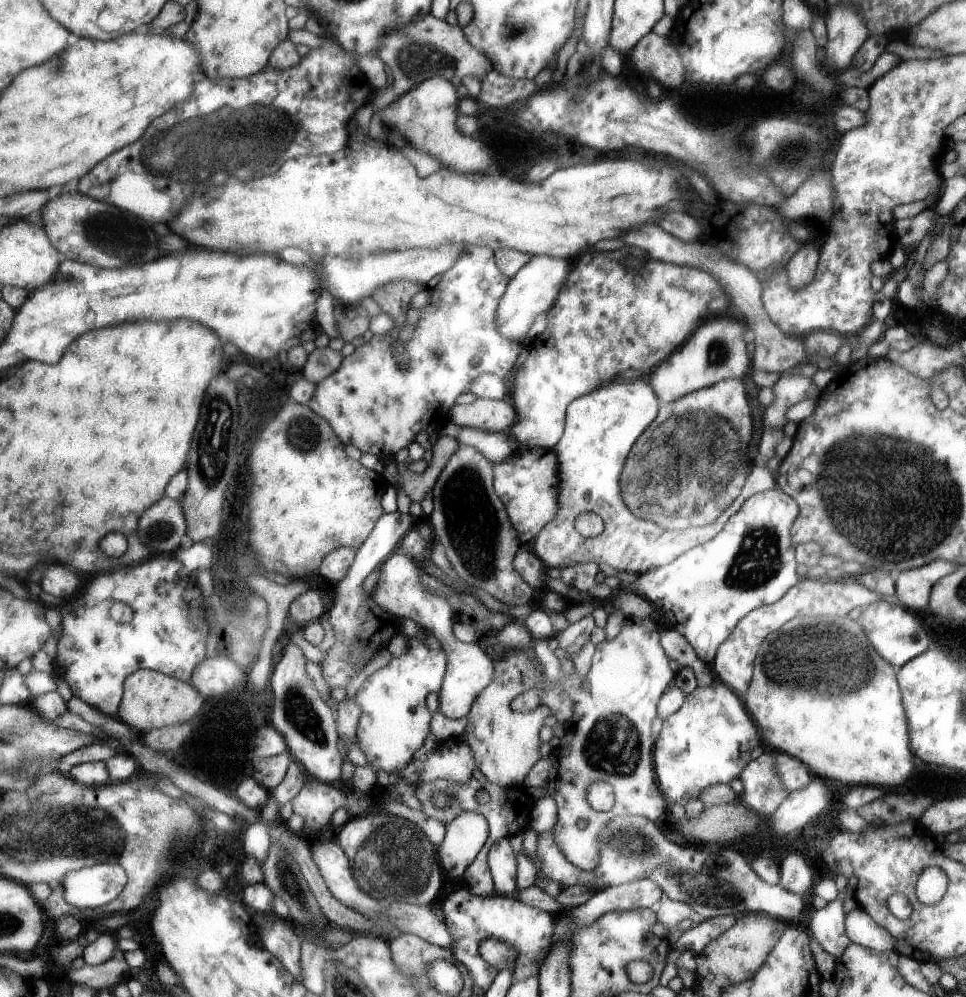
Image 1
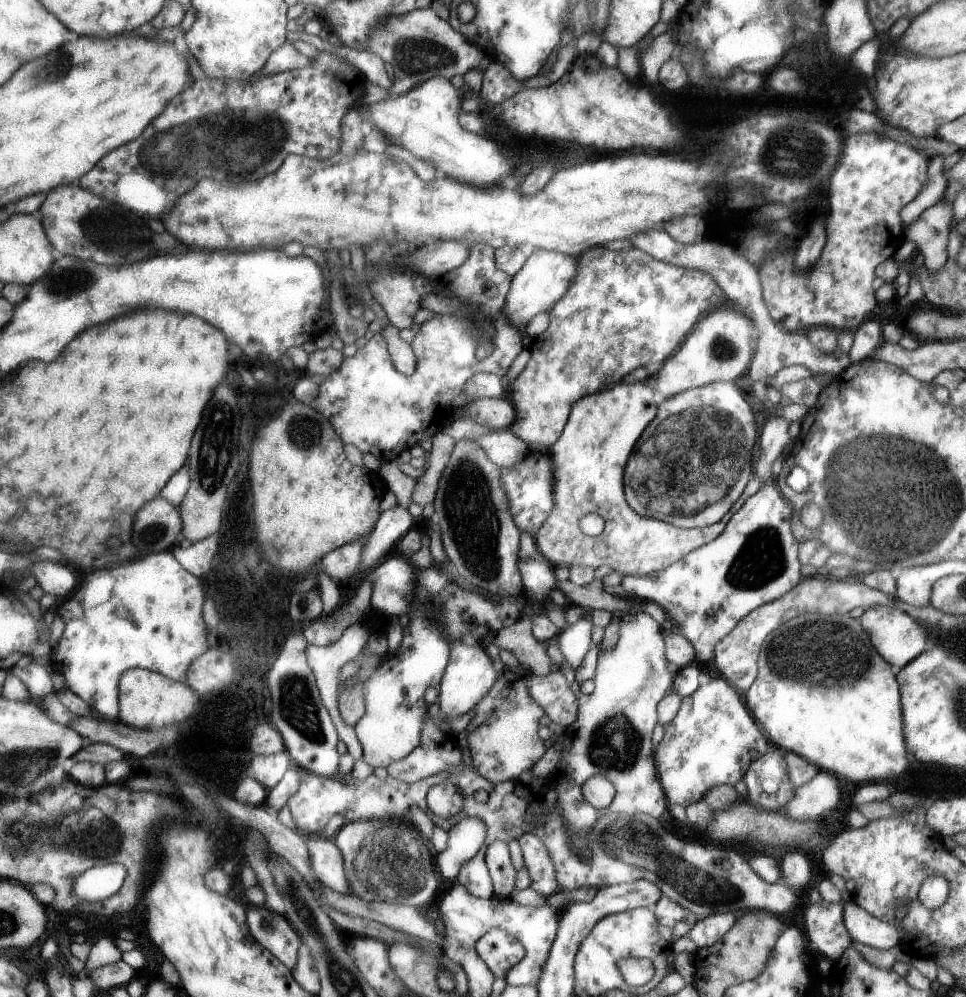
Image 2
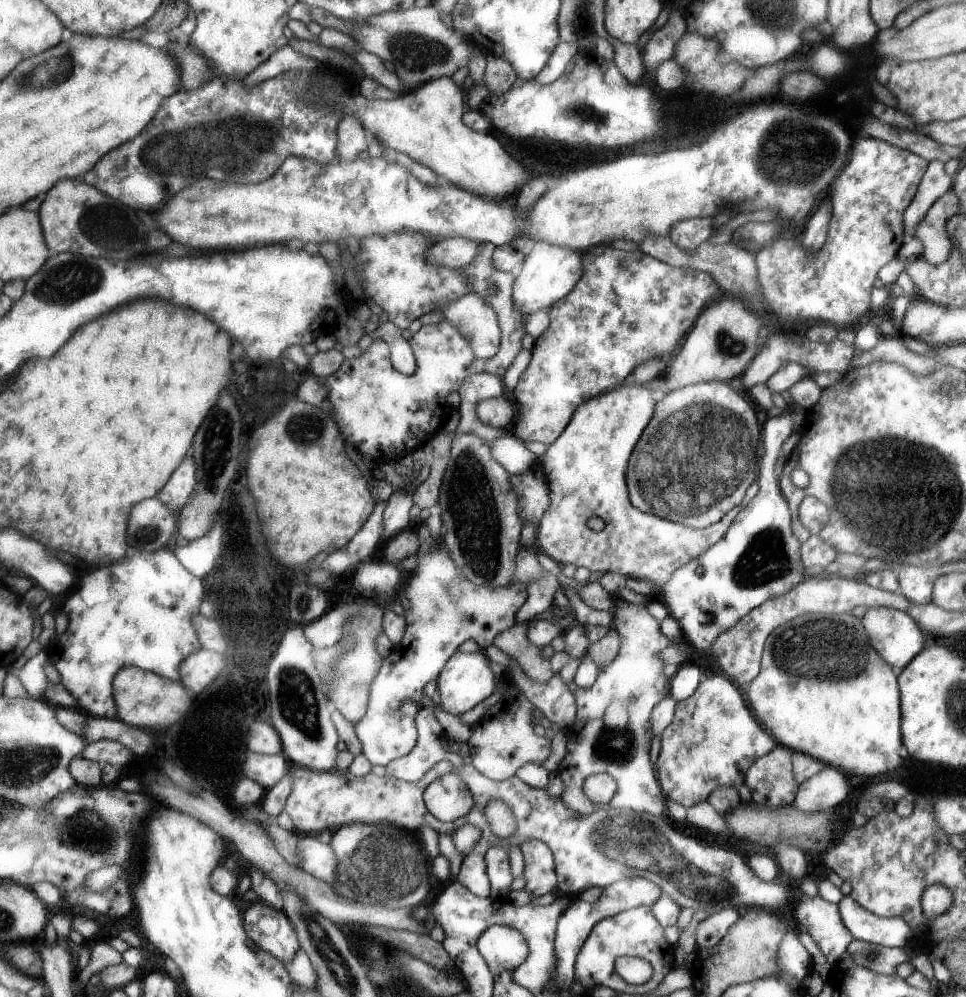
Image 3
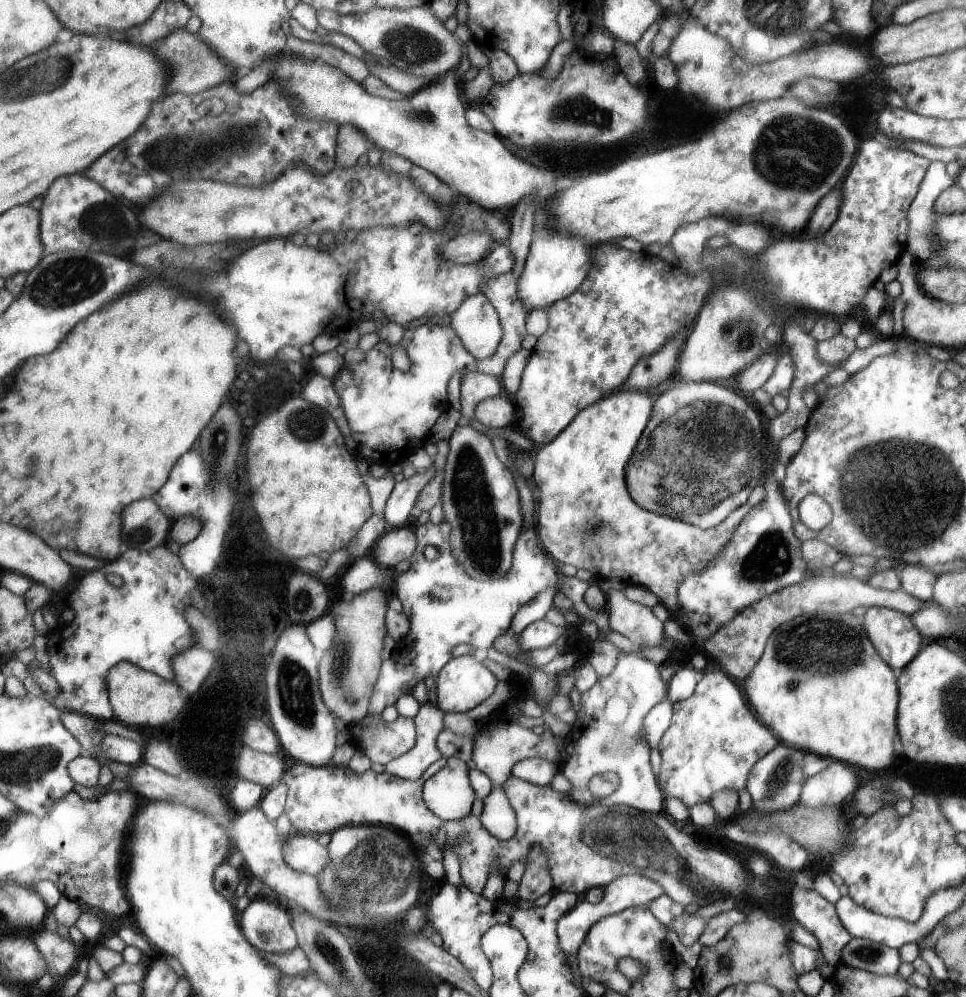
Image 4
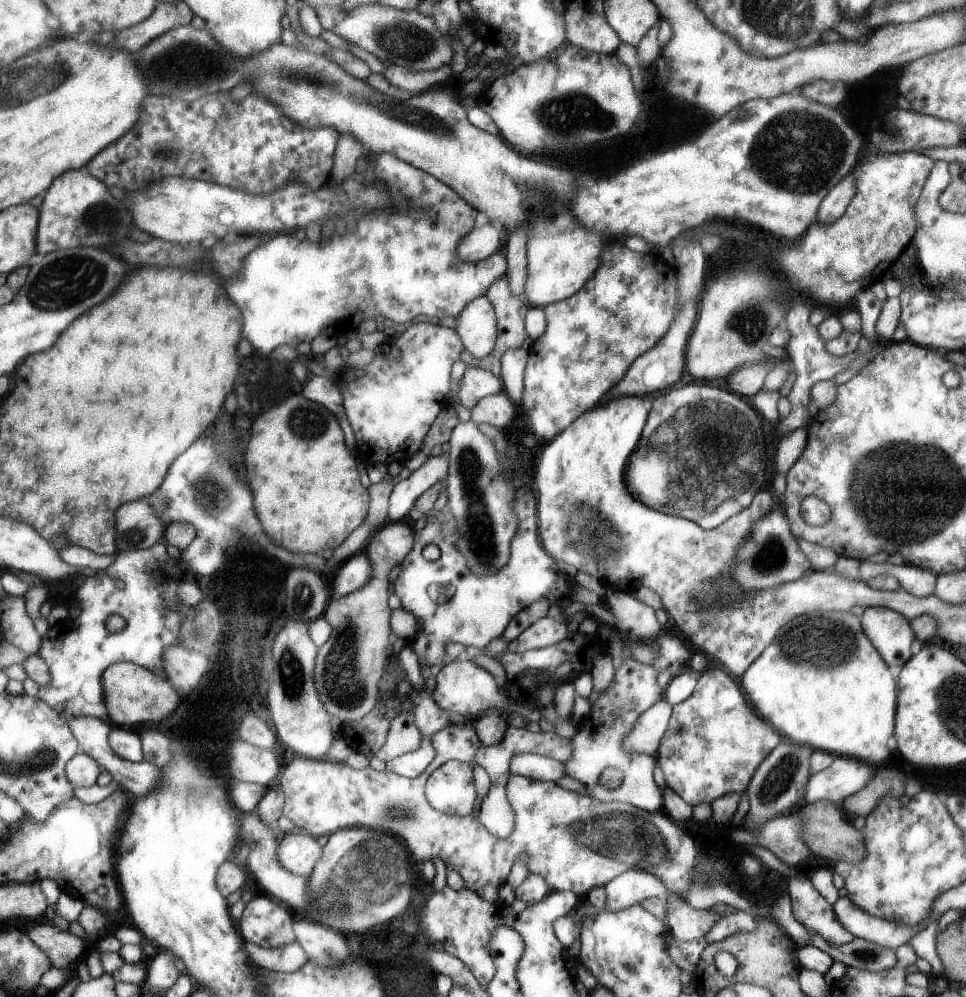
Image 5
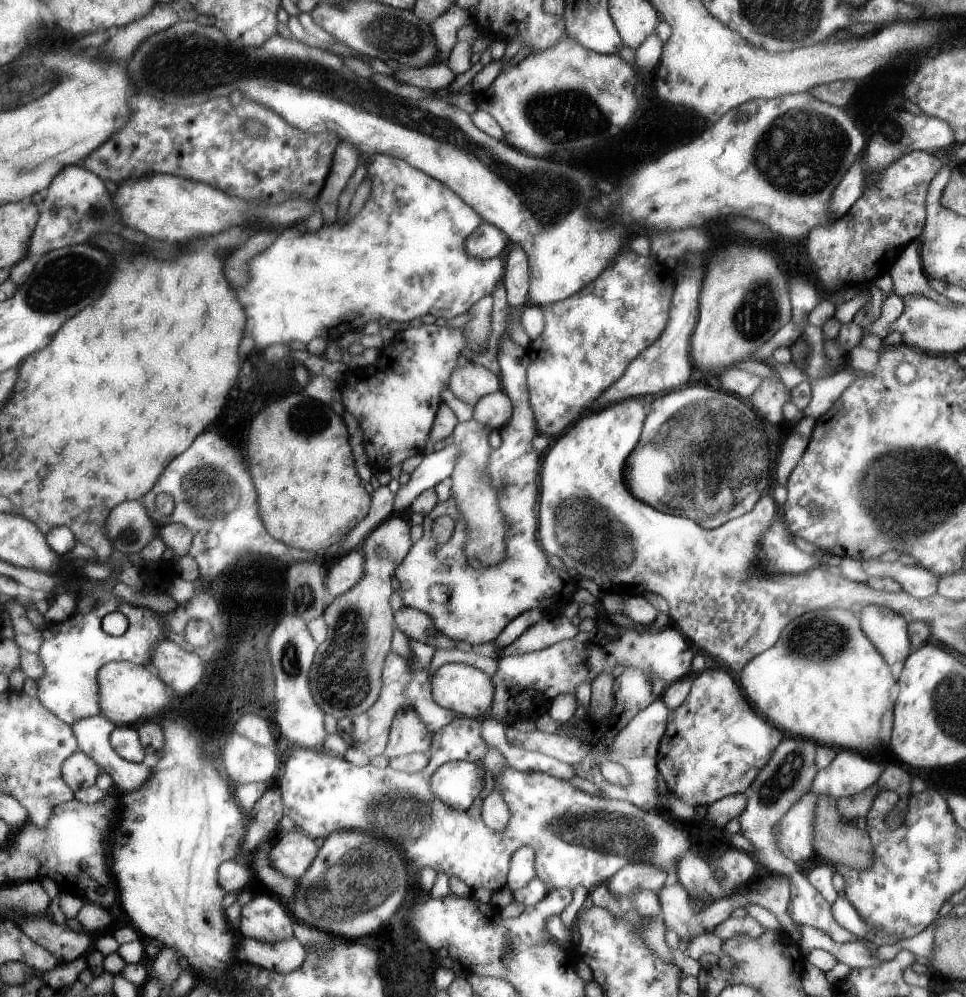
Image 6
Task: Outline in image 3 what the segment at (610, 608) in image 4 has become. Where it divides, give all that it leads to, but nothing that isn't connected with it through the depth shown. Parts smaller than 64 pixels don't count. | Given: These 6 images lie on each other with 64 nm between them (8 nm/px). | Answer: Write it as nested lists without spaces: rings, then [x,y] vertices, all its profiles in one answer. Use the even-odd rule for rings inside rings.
[[[615,595],[612,617],[609,628],[613,628],[620,640],[617,654],[611,658],[610,663],[598,668],[598,673],[593,684],[586,689],[577,687],[574,694],[576,704],[575,720],[565,730],[566,747],[565,754],[553,775],[559,775],[564,784],[563,792],[559,798],[576,815],[582,819],[589,813],[599,809],[631,809],[632,811],[649,813],[657,816],[665,808],[663,794],[657,784],[659,778],[655,778],[653,764],[649,760],[649,740],[651,732],[649,728],[649,714],[654,706],[668,695],[670,679],[663,675],[664,662],[659,659],[659,652],[665,648],[671,640],[667,640],[659,631],[659,622],[647,613],[645,606],[629,603],[620,596]],[[605,772],[612,776],[616,782],[616,791],[613,798],[607,803],[599,805],[589,801],[583,794],[581,785],[590,774]]]

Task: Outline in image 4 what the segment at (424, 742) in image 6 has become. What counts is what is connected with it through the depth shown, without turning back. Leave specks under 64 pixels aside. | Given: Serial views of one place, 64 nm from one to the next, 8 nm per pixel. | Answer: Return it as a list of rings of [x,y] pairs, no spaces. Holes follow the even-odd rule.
[[[535,515],[532,516],[532,526],[522,525],[522,530],[514,544],[513,560],[509,571],[501,578],[489,580],[489,582],[477,582],[466,572],[463,572],[463,565],[458,561],[450,547],[450,524],[441,519],[437,524],[427,521],[424,524],[417,525],[414,532],[417,544],[412,555],[408,558],[409,568],[395,578],[392,587],[392,595],[397,597],[402,604],[402,612],[407,615],[409,621],[409,630],[407,634],[398,640],[394,645],[394,650],[386,660],[383,660],[382,670],[379,671],[378,679],[375,681],[373,692],[370,696],[368,714],[365,716],[366,722],[353,727],[354,735],[359,738],[361,750],[369,758],[370,762],[376,762],[386,765],[390,760],[397,759],[402,754],[410,751],[415,746],[415,726],[411,717],[397,715],[397,718],[391,722],[383,722],[380,714],[385,706],[393,705],[397,698],[403,694],[410,694],[412,686],[418,681],[424,679],[428,674],[435,678],[437,671],[452,657],[451,647],[459,643],[471,645],[478,653],[491,646],[492,640],[502,635],[508,630],[513,615],[517,614],[525,603],[529,602],[542,590],[551,587],[555,592],[560,590],[560,583],[557,580],[557,568],[552,558],[547,558],[543,554],[540,542],[537,542],[537,536],[533,526],[535,526]],[[424,546],[435,546],[438,548],[439,557],[437,560],[427,561],[423,557]]]

